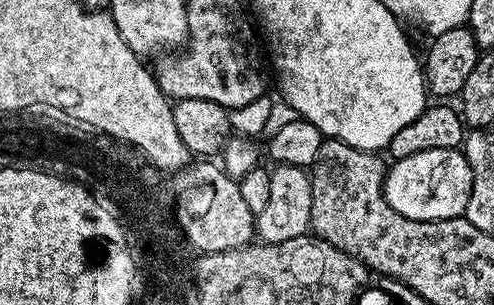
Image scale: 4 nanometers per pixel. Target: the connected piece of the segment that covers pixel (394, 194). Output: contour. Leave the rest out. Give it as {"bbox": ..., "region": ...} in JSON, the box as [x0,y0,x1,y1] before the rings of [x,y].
{"bbox":[384,148,472,221],"region":[[[461,148],[441,149],[440,151],[420,151],[420,155],[397,158],[386,170],[384,192],[386,202],[400,215],[417,221],[439,221],[463,216],[472,195],[472,167]]]}

